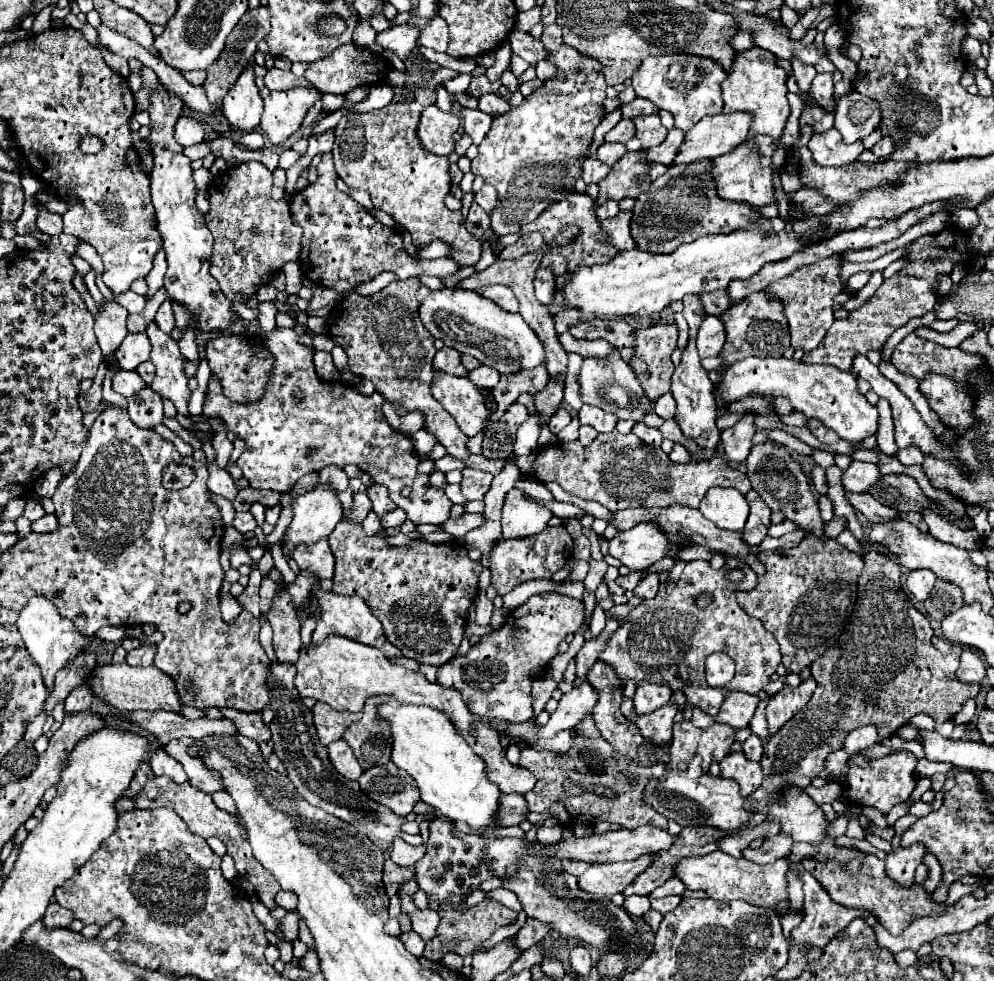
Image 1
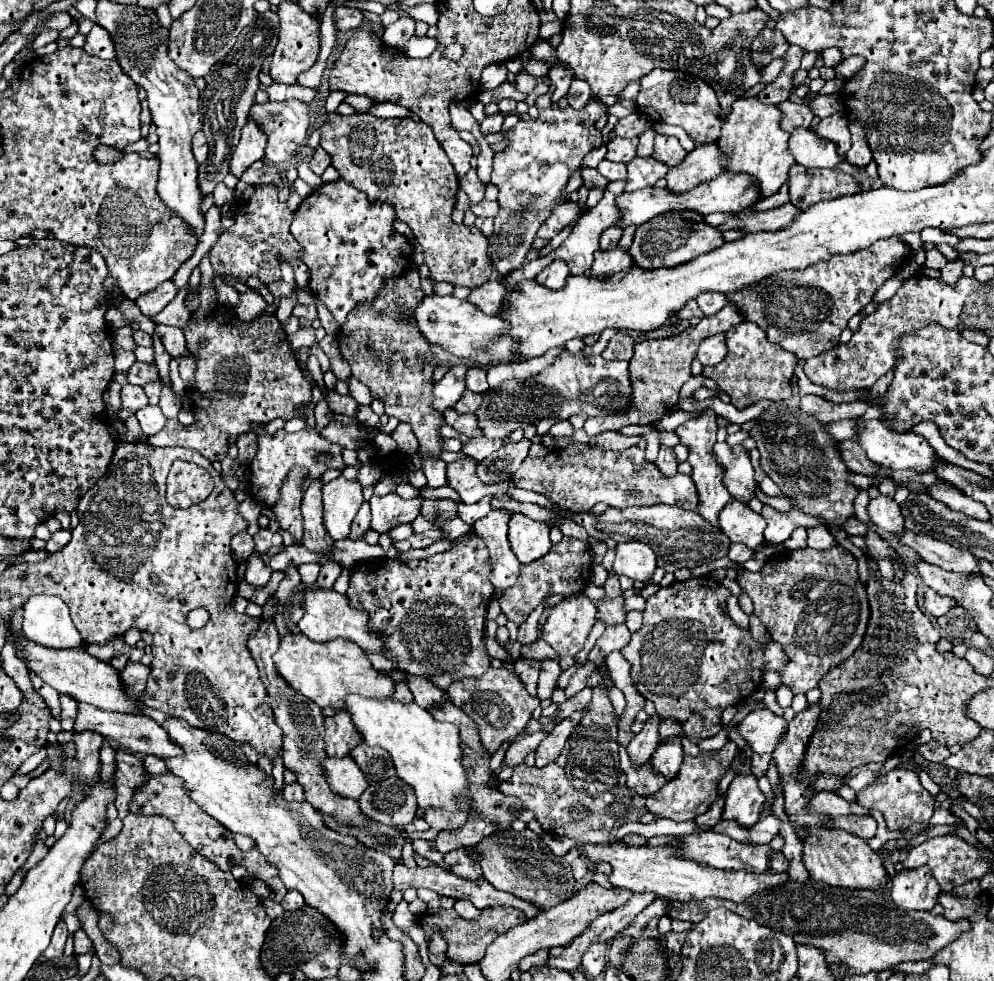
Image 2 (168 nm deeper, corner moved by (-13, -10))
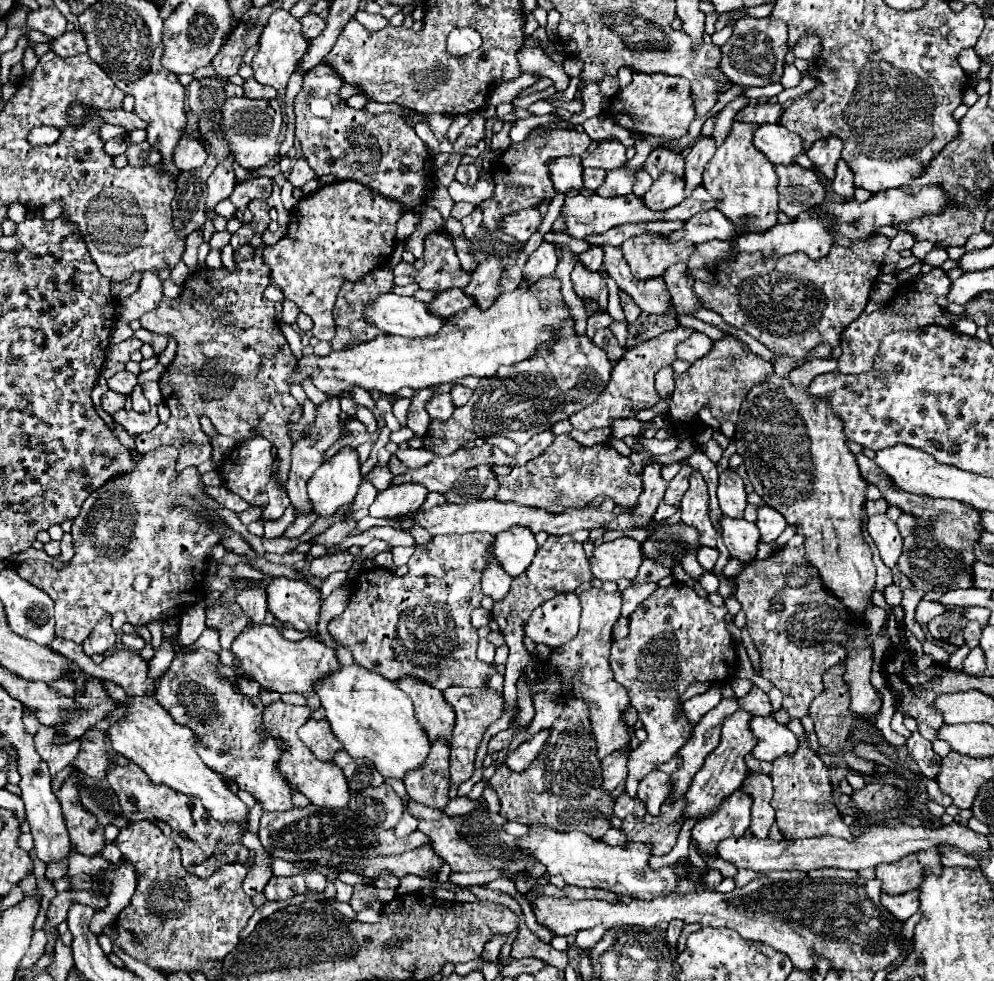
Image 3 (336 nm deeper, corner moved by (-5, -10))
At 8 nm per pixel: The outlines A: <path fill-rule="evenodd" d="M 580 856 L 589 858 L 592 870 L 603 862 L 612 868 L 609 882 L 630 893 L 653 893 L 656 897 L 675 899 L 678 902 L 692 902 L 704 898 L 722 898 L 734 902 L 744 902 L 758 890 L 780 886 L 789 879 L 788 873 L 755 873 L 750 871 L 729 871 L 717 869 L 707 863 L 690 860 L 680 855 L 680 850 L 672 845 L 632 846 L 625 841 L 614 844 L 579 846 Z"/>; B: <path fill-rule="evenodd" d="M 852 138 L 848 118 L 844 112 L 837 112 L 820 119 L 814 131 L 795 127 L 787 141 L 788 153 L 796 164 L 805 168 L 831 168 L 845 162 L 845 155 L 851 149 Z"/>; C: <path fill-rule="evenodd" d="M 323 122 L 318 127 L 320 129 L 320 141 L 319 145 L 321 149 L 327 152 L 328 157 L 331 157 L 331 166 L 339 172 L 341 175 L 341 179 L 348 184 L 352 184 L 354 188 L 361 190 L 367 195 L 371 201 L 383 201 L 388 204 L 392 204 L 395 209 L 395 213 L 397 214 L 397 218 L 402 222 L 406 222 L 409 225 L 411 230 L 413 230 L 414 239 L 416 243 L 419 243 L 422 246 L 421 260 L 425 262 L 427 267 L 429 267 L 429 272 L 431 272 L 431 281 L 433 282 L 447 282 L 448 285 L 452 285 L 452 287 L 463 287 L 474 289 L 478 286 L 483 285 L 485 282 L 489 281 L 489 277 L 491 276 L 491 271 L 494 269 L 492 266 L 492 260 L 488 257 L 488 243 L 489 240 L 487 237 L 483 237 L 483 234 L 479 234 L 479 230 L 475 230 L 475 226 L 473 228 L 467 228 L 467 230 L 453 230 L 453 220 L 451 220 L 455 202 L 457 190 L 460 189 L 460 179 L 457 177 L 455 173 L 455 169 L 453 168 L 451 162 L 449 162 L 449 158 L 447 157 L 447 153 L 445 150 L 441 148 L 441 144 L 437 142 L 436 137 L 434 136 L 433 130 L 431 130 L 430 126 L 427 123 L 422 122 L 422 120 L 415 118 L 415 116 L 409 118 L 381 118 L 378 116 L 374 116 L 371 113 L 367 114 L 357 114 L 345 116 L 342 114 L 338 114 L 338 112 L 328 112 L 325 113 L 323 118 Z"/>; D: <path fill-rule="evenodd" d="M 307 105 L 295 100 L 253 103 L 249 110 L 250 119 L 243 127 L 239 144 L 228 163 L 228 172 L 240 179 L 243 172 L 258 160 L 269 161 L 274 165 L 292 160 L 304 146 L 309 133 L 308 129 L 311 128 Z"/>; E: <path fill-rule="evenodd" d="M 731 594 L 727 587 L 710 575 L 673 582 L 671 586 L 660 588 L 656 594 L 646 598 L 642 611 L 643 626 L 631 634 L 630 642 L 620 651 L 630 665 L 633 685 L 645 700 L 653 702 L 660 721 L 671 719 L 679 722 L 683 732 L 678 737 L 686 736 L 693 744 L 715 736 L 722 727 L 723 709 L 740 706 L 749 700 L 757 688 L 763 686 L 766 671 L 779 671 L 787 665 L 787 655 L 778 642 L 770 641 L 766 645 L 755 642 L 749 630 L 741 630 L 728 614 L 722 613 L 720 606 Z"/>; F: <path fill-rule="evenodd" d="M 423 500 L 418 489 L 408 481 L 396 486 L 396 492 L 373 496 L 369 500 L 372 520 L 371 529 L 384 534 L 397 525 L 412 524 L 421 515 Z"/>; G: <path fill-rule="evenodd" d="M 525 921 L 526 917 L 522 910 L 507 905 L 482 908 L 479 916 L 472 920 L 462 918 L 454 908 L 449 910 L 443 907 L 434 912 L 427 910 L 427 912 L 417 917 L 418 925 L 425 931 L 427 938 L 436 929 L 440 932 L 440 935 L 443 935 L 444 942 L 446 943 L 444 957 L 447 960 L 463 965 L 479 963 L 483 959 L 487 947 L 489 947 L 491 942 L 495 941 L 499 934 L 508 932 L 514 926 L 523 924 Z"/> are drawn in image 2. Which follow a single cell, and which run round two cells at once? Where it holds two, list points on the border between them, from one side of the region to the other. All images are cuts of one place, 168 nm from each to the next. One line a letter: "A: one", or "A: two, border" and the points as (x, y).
A: one
B: two, border (814, 131), (818, 137), (830, 141), (835, 146), (836, 152), (843, 157)
C: one
D: two, border (251, 118), (266, 138), (263, 151), (264, 159)
E: one
F: two, border (395, 493), (406, 499), (418, 497)
G: one

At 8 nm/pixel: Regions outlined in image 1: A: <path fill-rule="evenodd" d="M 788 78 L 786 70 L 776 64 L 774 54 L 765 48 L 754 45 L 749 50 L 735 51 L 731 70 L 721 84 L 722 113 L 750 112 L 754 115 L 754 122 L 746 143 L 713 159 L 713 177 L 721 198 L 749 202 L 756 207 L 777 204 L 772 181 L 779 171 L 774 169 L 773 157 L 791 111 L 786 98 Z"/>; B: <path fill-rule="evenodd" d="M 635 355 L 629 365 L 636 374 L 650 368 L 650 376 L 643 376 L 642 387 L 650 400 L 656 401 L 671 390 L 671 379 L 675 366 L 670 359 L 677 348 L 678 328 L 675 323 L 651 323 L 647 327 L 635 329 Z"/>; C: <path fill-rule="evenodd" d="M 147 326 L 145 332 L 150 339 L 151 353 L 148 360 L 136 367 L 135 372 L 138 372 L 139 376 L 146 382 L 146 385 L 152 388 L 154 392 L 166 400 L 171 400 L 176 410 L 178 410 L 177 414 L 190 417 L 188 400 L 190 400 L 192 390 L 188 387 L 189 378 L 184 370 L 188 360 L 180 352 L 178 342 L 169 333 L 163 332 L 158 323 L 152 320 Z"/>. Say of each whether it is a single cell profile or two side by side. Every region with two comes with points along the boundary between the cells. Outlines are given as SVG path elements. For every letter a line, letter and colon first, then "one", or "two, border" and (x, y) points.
A: two, border (780, 137), (774, 138), (769, 134), (763, 133), (753, 135), (748, 139)
B: one
C: two, border (149, 358), (155, 367), (155, 376), (147, 385)

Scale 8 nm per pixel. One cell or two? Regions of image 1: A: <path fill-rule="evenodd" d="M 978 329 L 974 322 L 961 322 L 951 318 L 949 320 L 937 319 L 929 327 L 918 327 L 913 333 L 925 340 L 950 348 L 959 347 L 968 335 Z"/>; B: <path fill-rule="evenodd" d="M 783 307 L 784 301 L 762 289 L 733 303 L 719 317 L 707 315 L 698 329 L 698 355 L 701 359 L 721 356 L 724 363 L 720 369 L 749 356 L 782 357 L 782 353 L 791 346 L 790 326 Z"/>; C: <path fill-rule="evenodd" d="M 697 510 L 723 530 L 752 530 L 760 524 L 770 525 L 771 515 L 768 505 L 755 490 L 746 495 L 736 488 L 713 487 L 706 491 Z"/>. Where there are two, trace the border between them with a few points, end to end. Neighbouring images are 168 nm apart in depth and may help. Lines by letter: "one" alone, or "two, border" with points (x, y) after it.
A: two, border (960, 322), (945, 332), (927, 327)
B: two, border (719, 316), (725, 328), (725, 341), (720, 352), (721, 355)
C: two, border (745, 495), (748, 515), (743, 529)

